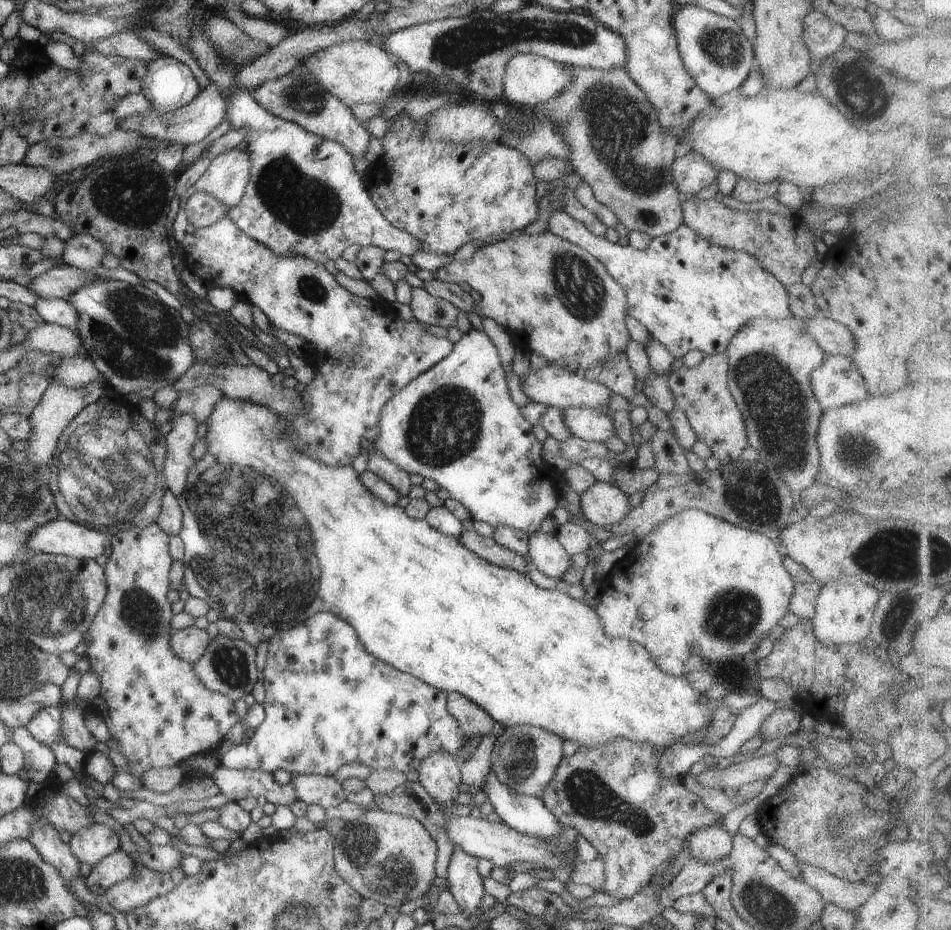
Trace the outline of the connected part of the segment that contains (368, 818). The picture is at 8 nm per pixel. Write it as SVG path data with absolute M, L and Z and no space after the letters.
M370 809L360 818L347 822L335 835L335 868L338 875L362 899L374 899L384 906L401 907L425 893L437 878L435 864L438 856L438 844L432 839L428 830L413 817L404 817L388 813L381 809Z

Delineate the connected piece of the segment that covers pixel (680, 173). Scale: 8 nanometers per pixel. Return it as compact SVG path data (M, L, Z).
M690 150L676 158L671 167L673 180L682 197L693 197L718 180L716 169L702 154Z

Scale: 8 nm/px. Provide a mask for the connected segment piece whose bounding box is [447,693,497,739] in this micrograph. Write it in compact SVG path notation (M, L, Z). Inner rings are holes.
M448 693L447 712L456 720L466 739L487 736L497 724L486 710L472 704L460 694Z

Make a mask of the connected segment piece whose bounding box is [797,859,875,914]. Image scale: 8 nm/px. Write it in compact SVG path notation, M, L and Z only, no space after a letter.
M797 859L803 882L814 888L826 904L854 912L863 906L874 893L875 886L863 881L844 881L820 868L804 864Z

